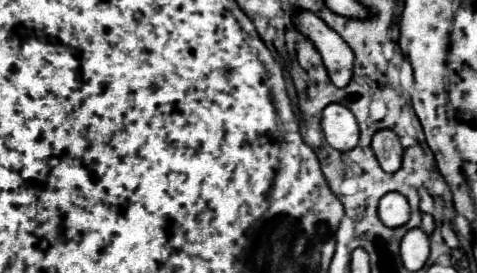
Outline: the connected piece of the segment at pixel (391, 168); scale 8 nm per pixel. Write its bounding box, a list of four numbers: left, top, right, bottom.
[372,129,402,173]

